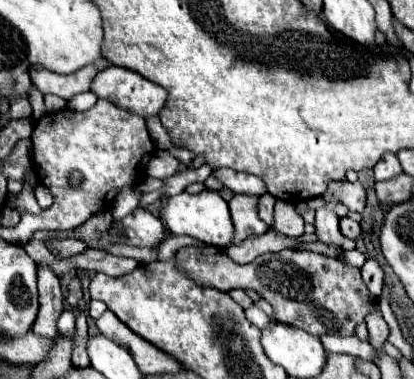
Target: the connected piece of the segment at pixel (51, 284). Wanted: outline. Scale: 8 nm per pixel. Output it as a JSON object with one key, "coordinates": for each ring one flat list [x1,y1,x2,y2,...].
{"coordinates":[[38,265,38,293,40,293,40,311,32,325,36,333,46,333,46,337,56,337,56,321,64,311,64,293,60,277,46,265]]}

